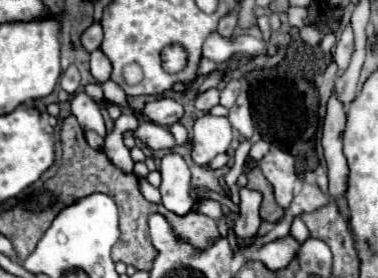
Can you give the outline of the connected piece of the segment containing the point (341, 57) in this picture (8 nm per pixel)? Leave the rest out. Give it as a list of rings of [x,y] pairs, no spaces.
[[[347,26],[347,28],[343,30],[343,34],[341,34],[335,50],[333,50],[333,60],[337,62],[337,66],[339,66],[341,70],[345,70],[345,68],[349,66],[351,56],[353,56],[353,50],[355,50],[353,30],[351,30],[351,26]]]

